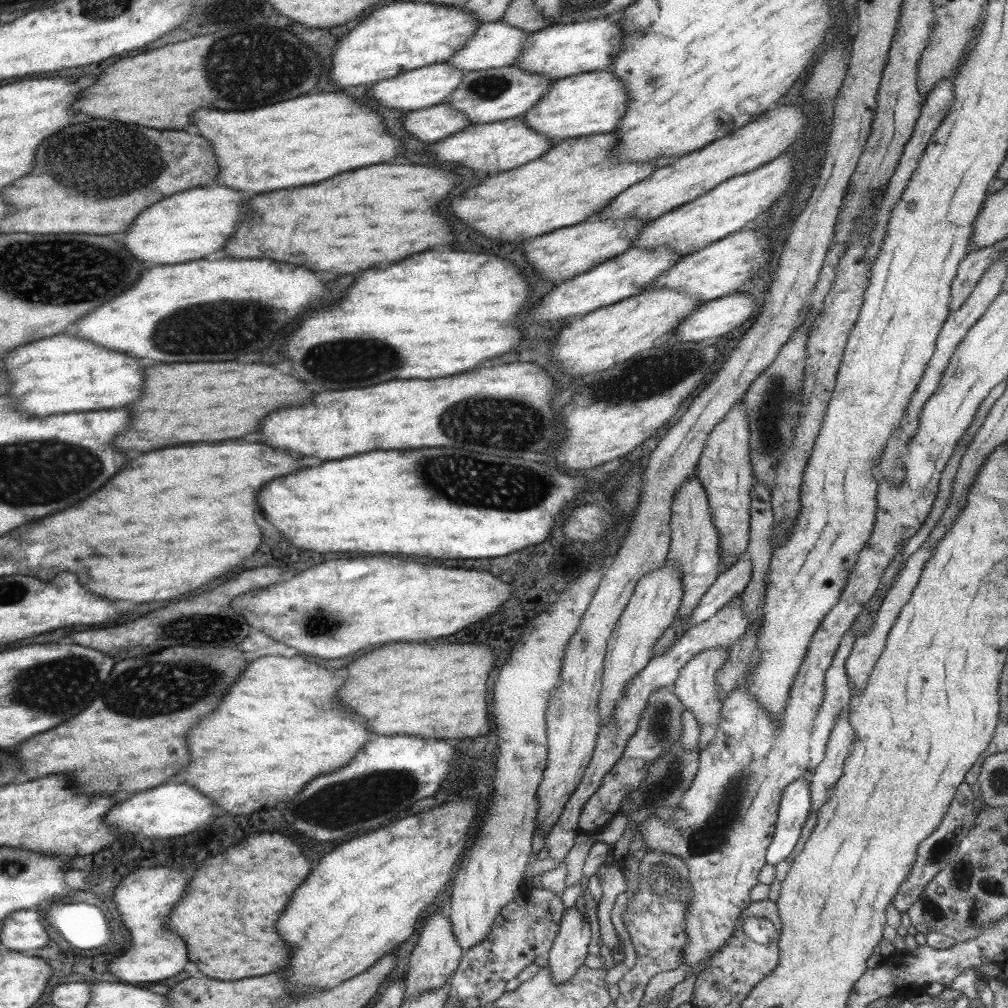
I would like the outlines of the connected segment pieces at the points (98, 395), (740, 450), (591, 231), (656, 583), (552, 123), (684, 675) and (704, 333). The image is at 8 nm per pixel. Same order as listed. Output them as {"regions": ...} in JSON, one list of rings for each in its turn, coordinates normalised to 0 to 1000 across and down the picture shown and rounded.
{"regions":[[[[53,333],[45,335],[41,339],[23,343],[23,347],[15,347],[3,355],[3,366],[13,375],[9,389],[15,396],[15,402],[19,408],[35,411],[35,413],[51,413],[51,411],[66,411],[66,409],[84,409],[84,407],[106,407],[106,405],[122,405],[134,399],[138,395],[138,389],[142,385],[142,363],[134,361],[136,355],[110,349],[104,343],[92,341],[88,337],[76,335],[76,333]]],[[[734,396],[717,413],[717,418],[701,431],[690,463],[693,478],[701,482],[700,492],[703,495],[705,514],[709,514],[709,522],[713,522],[712,532],[717,534],[717,538],[713,538],[712,548],[713,554],[717,556],[715,566],[721,565],[725,560],[734,559],[744,538],[744,489],[748,478],[744,456],[744,424]]],[[[630,215],[579,218],[572,224],[555,226],[547,232],[529,236],[519,244],[519,254],[539,278],[557,281],[620,250],[626,244],[628,236],[634,232],[634,228],[640,226],[642,219],[645,218]]],[[[662,553],[656,563],[640,569],[629,581],[629,587],[613,613],[609,627],[606,628],[601,651],[598,656],[597,685],[593,688],[593,708],[596,718],[602,718],[608,708],[608,700],[612,692],[616,692],[622,677],[638,665],[648,645],[650,635],[658,629],[658,625],[666,620],[669,611],[677,599],[677,574],[670,560],[664,560]]],[[[586,70],[548,79],[543,93],[517,114],[517,120],[531,132],[547,139],[608,132],[622,104],[617,81],[601,70]]],[[[701,643],[686,651],[684,657],[673,667],[672,673],[665,682],[668,688],[673,690],[674,696],[688,708],[693,723],[692,742],[699,743],[708,734],[711,727],[711,718],[715,714],[715,694],[719,690],[711,688],[709,667],[719,661],[721,657],[721,645],[719,643]]],[[[733,291],[699,299],[678,319],[673,320],[672,325],[668,327],[667,337],[674,340],[710,337],[747,314],[747,298],[745,294]]]]}

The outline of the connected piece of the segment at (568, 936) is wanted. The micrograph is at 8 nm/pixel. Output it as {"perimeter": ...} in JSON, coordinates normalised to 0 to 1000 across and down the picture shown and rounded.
{"perimeter":[[[575,891],[558,908],[553,929],[543,944],[543,962],[547,962],[547,974],[551,976],[563,974],[581,952],[586,925],[584,917],[580,917],[574,909],[572,897],[576,898]]]}

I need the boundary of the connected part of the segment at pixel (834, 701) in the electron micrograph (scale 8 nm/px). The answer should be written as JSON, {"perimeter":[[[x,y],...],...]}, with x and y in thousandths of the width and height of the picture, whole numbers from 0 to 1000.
{"perimeter":[[[840,628],[827,649],[819,674],[818,690],[815,692],[814,702],[808,713],[807,728],[804,736],[804,755],[801,765],[807,766],[811,758],[817,752],[821,729],[828,713],[834,705],[839,704],[844,690],[843,678],[839,669],[839,655],[847,644],[848,634],[852,629]]]}

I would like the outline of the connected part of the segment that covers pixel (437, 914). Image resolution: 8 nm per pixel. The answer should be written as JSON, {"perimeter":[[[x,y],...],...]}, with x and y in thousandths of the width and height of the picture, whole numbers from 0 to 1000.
{"perimeter":[[[442,901],[428,903],[428,907],[418,917],[413,937],[406,942],[406,958],[401,968],[401,990],[412,990],[418,984],[436,980],[439,974],[445,972],[448,965],[457,953],[459,940],[451,935],[450,925],[444,912]]]}

